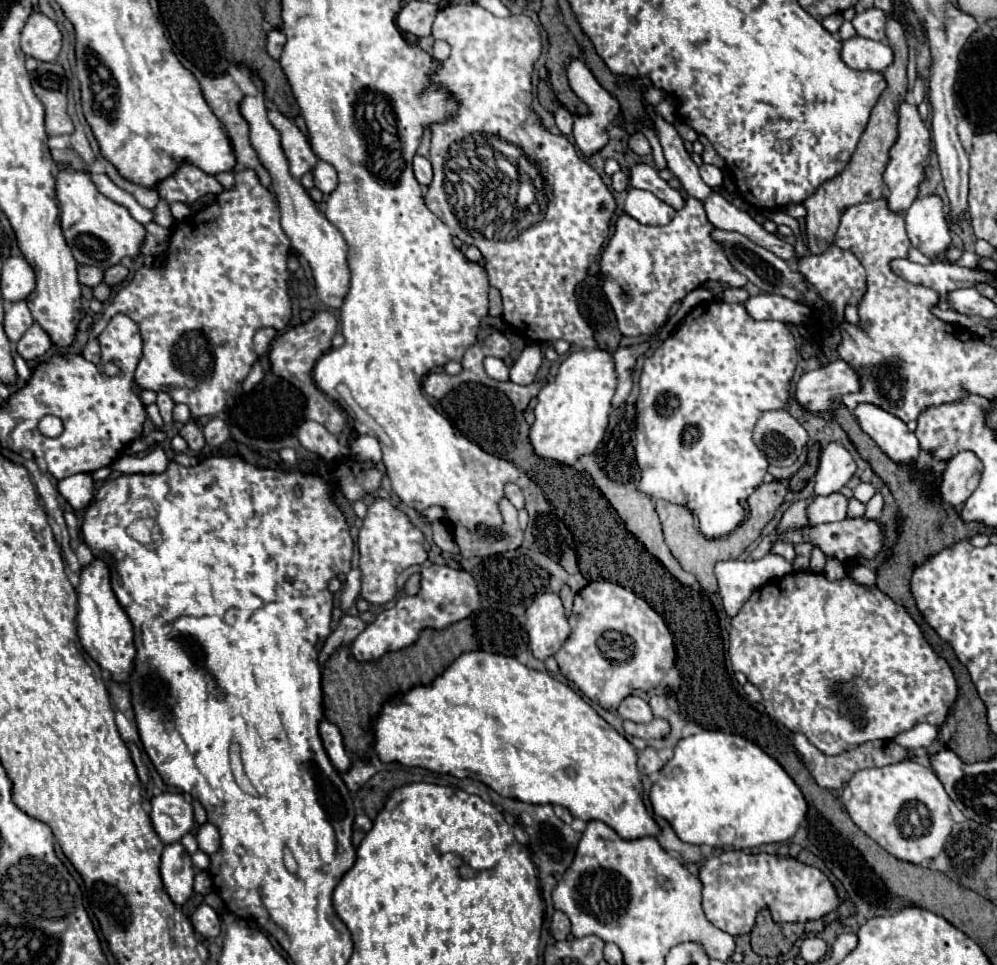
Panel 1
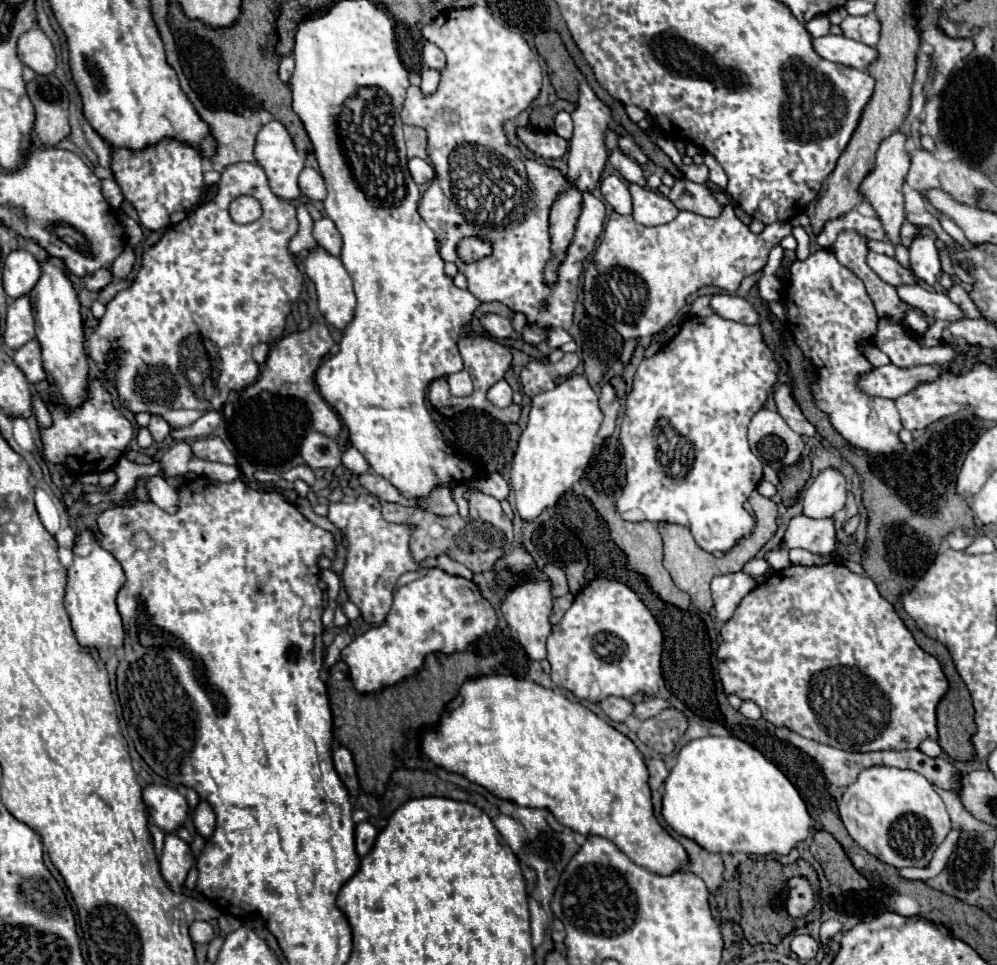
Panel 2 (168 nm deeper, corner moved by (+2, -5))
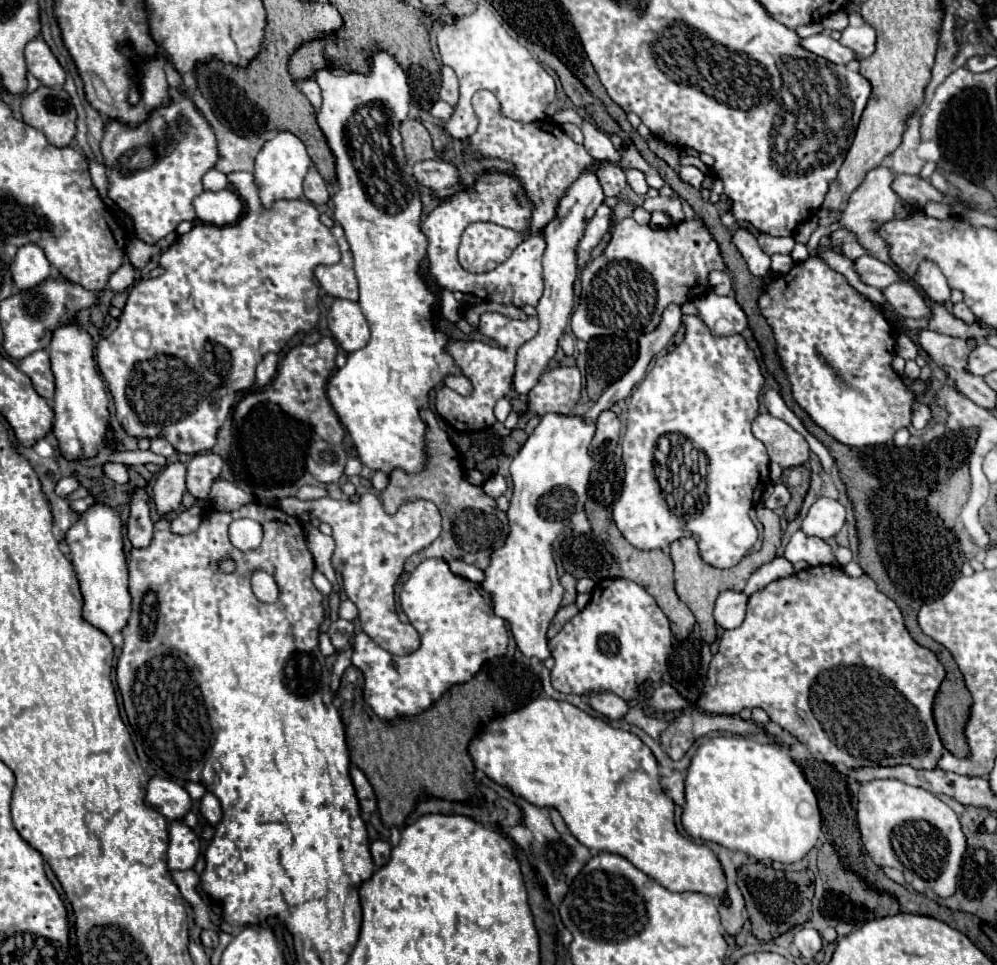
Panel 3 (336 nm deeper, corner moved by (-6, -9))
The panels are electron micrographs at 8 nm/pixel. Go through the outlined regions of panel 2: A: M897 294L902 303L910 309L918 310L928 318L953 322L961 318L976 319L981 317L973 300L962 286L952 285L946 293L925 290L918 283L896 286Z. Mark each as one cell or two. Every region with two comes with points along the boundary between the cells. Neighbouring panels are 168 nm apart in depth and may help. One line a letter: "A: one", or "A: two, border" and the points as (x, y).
A: two, border (946, 293), (959, 308), (963, 316)

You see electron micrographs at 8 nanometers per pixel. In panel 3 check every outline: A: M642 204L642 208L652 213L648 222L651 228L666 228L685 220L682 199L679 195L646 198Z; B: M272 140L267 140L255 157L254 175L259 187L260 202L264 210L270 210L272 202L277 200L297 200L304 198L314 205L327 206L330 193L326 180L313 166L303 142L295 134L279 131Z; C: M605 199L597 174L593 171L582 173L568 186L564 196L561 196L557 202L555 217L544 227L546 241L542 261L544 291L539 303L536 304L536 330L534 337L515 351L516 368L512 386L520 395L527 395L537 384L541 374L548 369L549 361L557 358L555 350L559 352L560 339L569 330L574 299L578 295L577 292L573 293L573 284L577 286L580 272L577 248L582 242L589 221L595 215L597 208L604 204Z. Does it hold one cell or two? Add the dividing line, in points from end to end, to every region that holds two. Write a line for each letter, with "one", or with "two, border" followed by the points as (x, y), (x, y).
A: two, border (651, 212), (653, 210), (663, 211), (674, 222)
B: two, border (312, 166), (307, 170), (301, 184), (303, 197)
C: one

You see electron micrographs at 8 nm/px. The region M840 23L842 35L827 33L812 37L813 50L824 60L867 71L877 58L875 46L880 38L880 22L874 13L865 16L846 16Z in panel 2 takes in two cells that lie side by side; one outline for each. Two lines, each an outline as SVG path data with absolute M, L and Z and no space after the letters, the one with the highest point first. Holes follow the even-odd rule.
M874 13L865 16L846 16L840 23L842 35L857 40L867 46L875 47L880 38L880 22Z
M827 33L826 36L812 37L813 50L824 60L843 64L856 70L867 71L869 64L877 58L875 47L867 46L845 35Z

